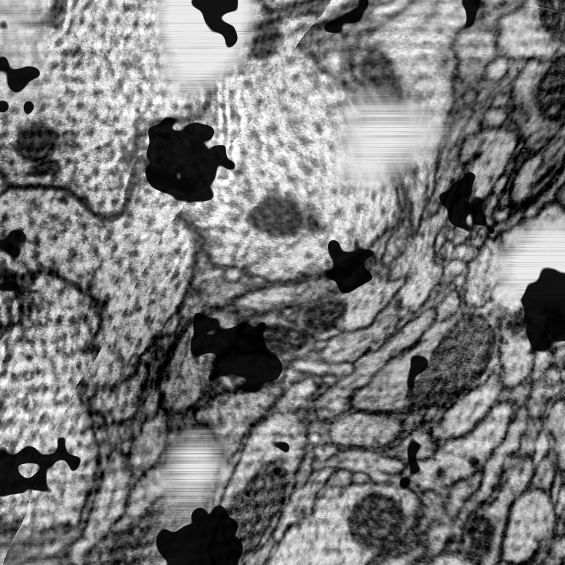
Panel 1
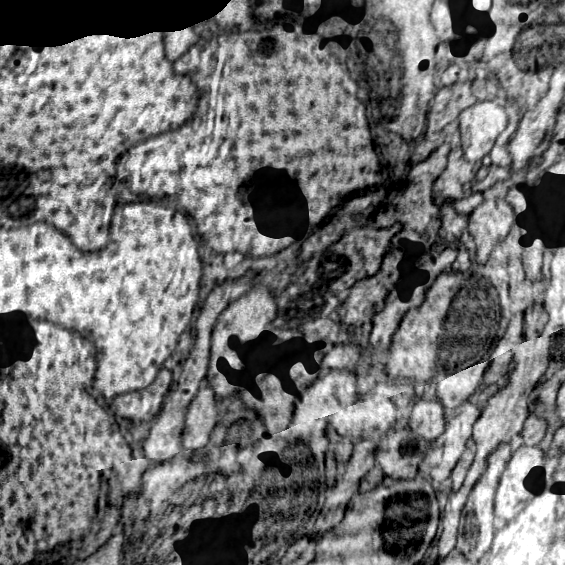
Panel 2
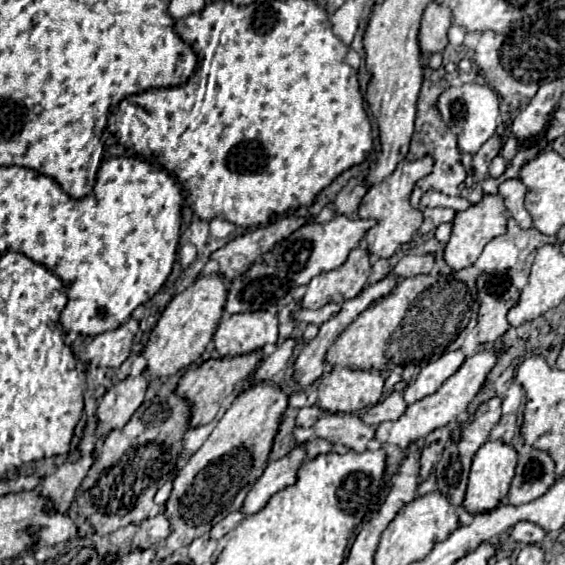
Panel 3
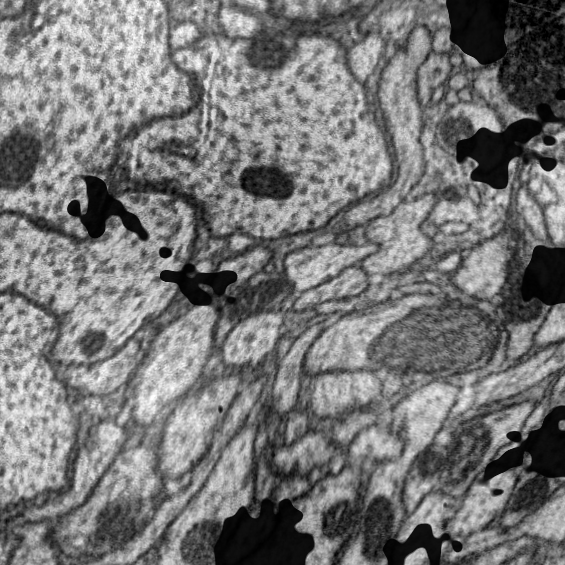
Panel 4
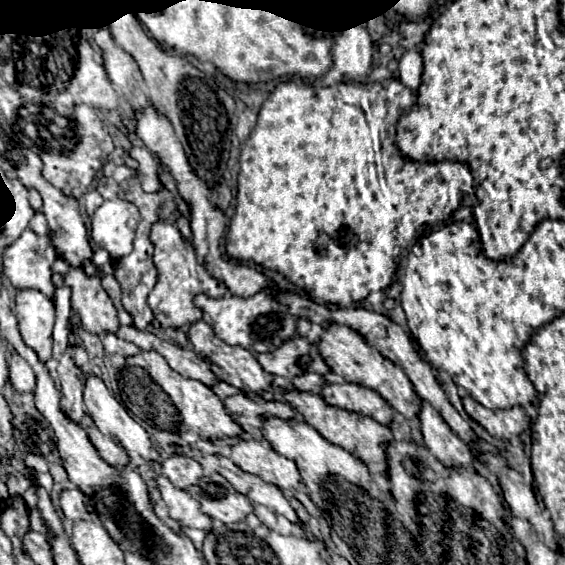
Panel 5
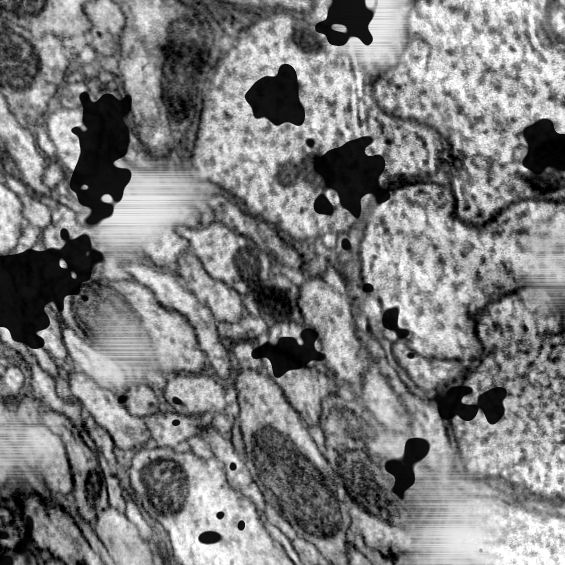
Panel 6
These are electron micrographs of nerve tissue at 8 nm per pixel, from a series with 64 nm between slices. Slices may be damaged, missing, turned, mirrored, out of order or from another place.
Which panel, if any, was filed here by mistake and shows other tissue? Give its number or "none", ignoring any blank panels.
none

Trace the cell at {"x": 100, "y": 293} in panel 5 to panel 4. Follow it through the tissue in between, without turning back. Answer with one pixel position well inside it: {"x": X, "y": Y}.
{"x": 483, "y": 273}

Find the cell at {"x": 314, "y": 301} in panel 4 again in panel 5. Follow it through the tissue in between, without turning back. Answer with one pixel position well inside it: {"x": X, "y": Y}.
{"x": 233, "y": 364}

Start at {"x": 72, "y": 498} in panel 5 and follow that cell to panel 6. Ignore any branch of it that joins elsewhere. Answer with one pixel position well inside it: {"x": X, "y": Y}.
{"x": 29, "y": 415}

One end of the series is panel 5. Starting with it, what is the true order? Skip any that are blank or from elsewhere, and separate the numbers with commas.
5, 2, 6, 1, 3, 4

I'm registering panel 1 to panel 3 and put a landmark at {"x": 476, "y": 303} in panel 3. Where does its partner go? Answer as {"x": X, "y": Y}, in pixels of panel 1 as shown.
{"x": 497, "y": 340}

